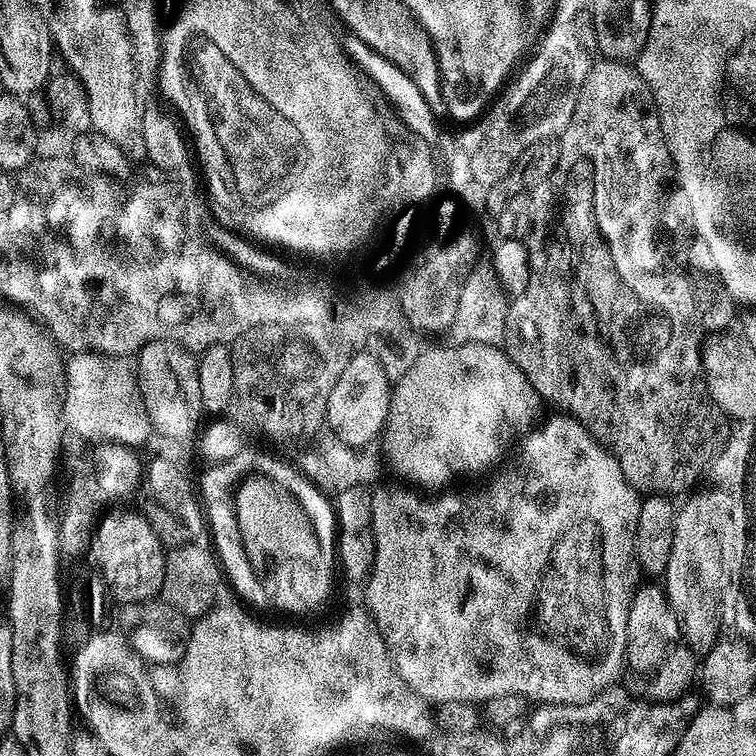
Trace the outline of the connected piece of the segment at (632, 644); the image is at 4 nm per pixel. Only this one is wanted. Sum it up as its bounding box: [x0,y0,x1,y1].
[622,583,694,702]

